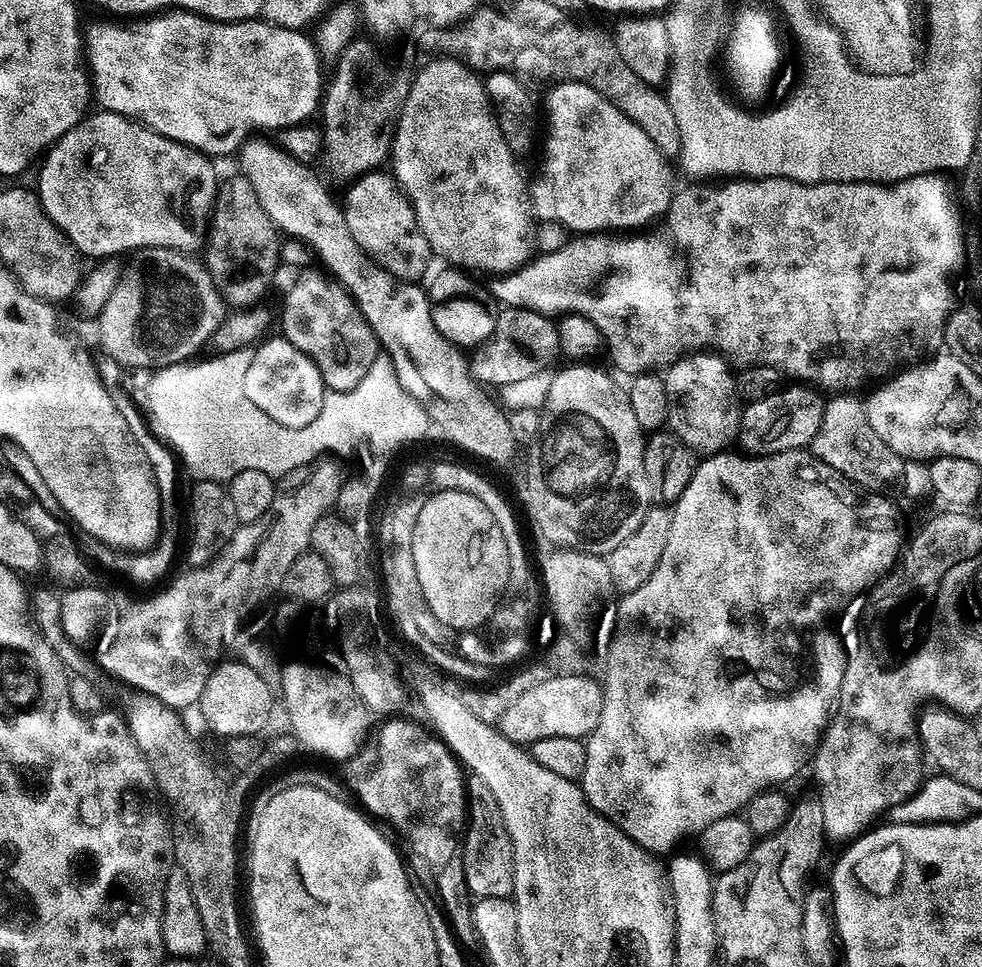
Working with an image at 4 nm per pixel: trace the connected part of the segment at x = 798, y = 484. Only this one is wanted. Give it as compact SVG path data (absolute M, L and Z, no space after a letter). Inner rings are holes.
M725 450L705 455L701 460L704 461L695 465L689 484L671 509L670 535L666 537L662 559L658 566L654 566L654 574L650 574L638 590L621 599L624 601L620 604L616 637L611 637L609 646L606 709L601 722L587 737L584 745L586 770L578 781L593 810L614 821L631 840L653 854L666 851L687 832L695 833L718 818L737 813L751 804L759 792L790 779L804 763L809 763L841 703L840 691L848 676L844 636L850 635L856 624L855 618L848 613L848 607L868 587L871 589L880 584L882 578L897 567L902 556L900 543L904 540L894 501L887 500L884 494L865 494L811 451L750 456L736 450Z

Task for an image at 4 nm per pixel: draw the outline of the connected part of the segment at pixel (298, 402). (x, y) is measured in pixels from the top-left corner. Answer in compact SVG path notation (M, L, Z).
M269 335L255 345L252 361L244 375L244 389L250 402L254 402L258 410L270 414L274 422L295 428L310 426L310 422L314 422L314 418L322 414L326 391L324 379L312 359L302 354L298 346L284 339L283 335L275 335Z

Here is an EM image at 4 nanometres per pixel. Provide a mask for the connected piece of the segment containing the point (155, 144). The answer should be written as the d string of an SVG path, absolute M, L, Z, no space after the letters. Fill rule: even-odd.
M96 110L91 114L85 115L84 119L70 129L62 138L57 140L51 148L47 149L43 157L44 165L40 168L40 181L34 184L35 191L40 198L40 204L44 208L44 213L62 230L62 234L68 236L68 241L76 247L77 253L81 257L87 256L116 256L119 252L128 252L131 248L172 248L176 252L187 252L196 254L205 247L210 221L212 219L212 206L216 203L216 168L211 159L199 152L197 148L186 146L182 142L174 142L162 134L158 134L154 129L148 128L145 124L137 124L135 120L128 119L127 116L120 116L116 112L106 112Z

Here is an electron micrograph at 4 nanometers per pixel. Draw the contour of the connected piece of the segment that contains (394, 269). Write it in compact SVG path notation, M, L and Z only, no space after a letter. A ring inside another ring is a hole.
M377 170L359 176L358 179L351 181L347 187L348 193L345 194L344 200L342 198L342 207L346 218L346 230L350 230L354 242L358 242L360 249L376 265L382 270L386 270L394 278L409 282L419 281L421 279L419 276L428 268L428 259L433 259L434 253L418 226L412 204L408 201L408 197L404 195L403 190L400 189L399 184L387 171Z

